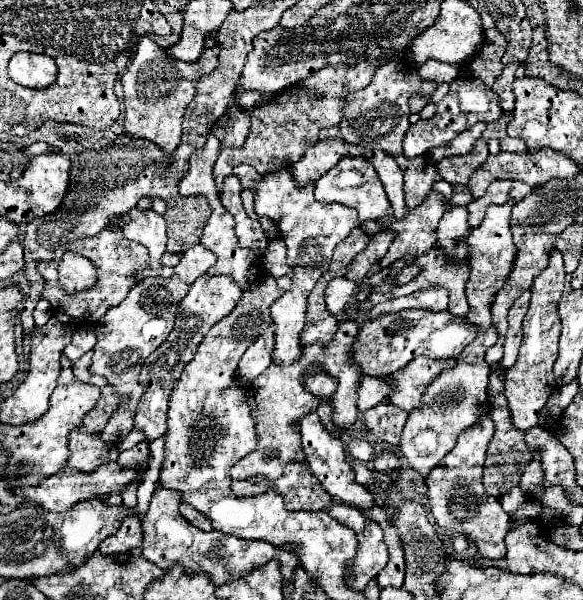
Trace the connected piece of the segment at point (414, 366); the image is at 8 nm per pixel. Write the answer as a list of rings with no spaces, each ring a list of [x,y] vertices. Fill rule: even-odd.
[[[415,357],[415,361],[411,361],[411,365],[403,367],[399,373],[393,373],[387,379],[393,379],[397,385],[397,391],[391,393],[389,401],[397,407],[401,407],[403,411],[415,411],[421,409],[421,397],[427,391],[427,387],[435,381],[435,377],[445,371],[451,369],[455,365],[455,359],[447,359],[447,361],[431,361],[427,357]]]

